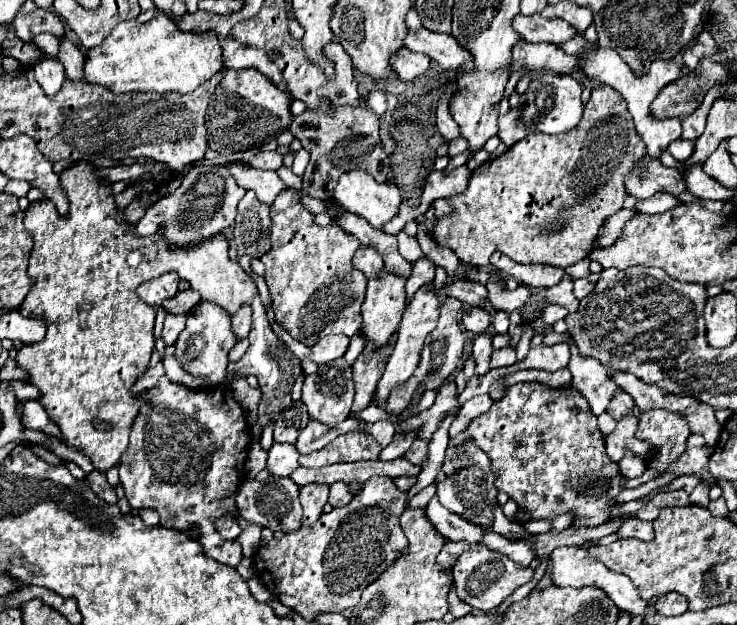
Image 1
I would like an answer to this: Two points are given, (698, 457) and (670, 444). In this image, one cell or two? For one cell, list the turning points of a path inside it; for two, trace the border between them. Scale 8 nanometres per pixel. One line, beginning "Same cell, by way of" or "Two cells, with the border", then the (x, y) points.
Two cells, with the border (661, 472), (669, 468), (669, 466), (673, 464), (674, 461), (677, 461), (678, 457), (681, 457), (685, 453), (685, 450), (687, 448)

